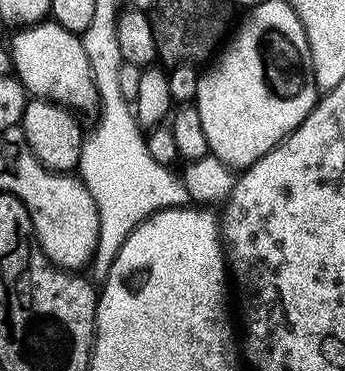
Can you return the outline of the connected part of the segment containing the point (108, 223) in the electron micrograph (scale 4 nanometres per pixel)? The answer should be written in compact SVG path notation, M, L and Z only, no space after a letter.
M105 89L100 93L100 101L101 101L101 113L99 115L98 122L92 132L86 135L83 138L82 152L81 152L81 164L79 166L78 179L79 182L82 182L86 185L86 189L89 189L90 193L93 193L94 199L97 202L98 213L101 214L102 222L101 222L101 247L100 247L100 257L99 257L99 267L102 271L111 270L113 265L119 260L121 256L123 247L129 242L131 235L148 219L156 214L159 214L161 211L168 211L171 209L180 209L185 202L189 202L189 196L187 193L186 185L184 183L183 176L178 174L175 170L171 168L164 167L160 162L156 159L155 154L152 152L151 146L147 145L144 135L145 132L143 128L139 125L138 120L135 116L133 108L131 104L127 103L123 100L123 96L117 93L115 89Z

